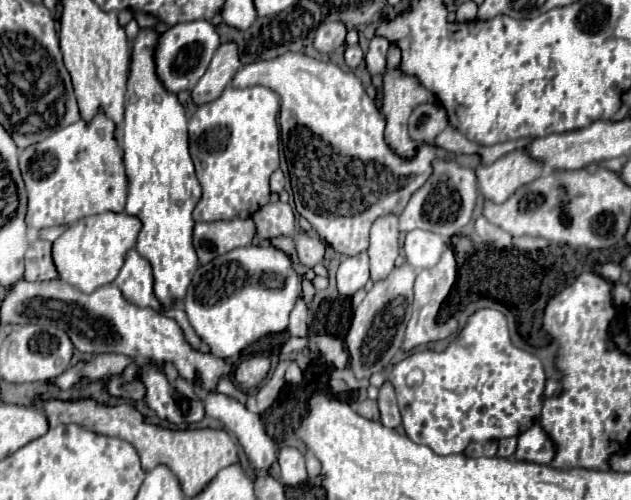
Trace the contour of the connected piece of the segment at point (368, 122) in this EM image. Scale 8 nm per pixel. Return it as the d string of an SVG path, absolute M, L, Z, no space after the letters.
M287 52L273 60L255 60L245 64L231 80L233 88L247 88L257 84L271 88L281 100L281 144L289 166L297 212L311 222L317 234L325 238L331 248L345 256L367 250L369 228L375 218L389 212L403 212L403 206L409 202L411 194L419 190L419 186L423 186L423 182L429 178L431 158L449 158L449 152L427 144L419 148L413 160L399 158L383 140L385 118L375 108L373 98L367 96L353 72L343 72L333 62L319 62L301 52Z

